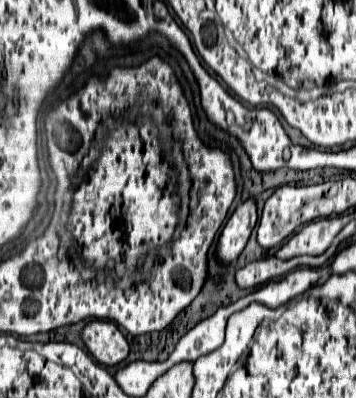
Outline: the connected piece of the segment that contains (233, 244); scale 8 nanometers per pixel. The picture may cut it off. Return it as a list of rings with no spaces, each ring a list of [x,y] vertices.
[[[248,198],[246,202],[242,202],[234,214],[230,216],[230,220],[226,222],[222,234],[220,234],[220,242],[218,242],[218,258],[224,264],[234,262],[240,252],[244,250],[254,226],[258,222],[258,206],[254,198]]]

